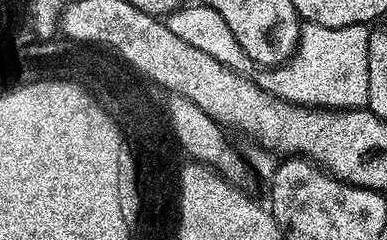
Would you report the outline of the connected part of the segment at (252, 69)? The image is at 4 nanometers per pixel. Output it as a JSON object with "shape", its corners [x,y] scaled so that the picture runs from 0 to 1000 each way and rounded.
{"shape":[[[806,92],[775,96],[770,196],[760,233],[726,275],[677,283],[656,263],[625,275],[618,300],[711,408],[736,413],[767,442],[811,442],[817,454],[941,454],[953,417],[953,158],[951,104],[894,104],[884,117],[840,117]]]}

